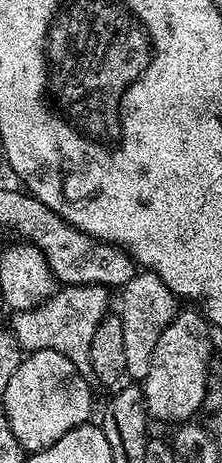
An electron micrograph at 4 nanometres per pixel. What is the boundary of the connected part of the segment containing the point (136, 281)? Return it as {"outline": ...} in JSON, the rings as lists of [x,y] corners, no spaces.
{"outline":[[[141,270],[133,275],[124,288],[120,289],[119,296],[119,317],[122,322],[126,358],[125,371],[134,381],[141,382],[144,381],[149,369],[151,354],[155,350],[155,342],[159,342],[159,334],[163,334],[167,325],[177,317],[179,297],[151,270]]]}

